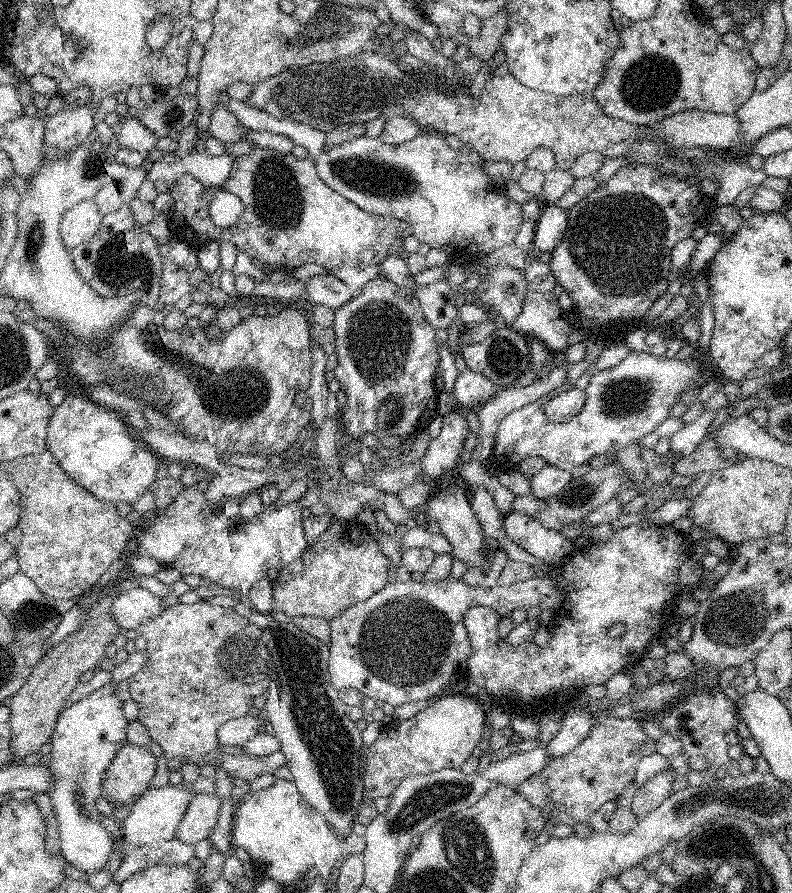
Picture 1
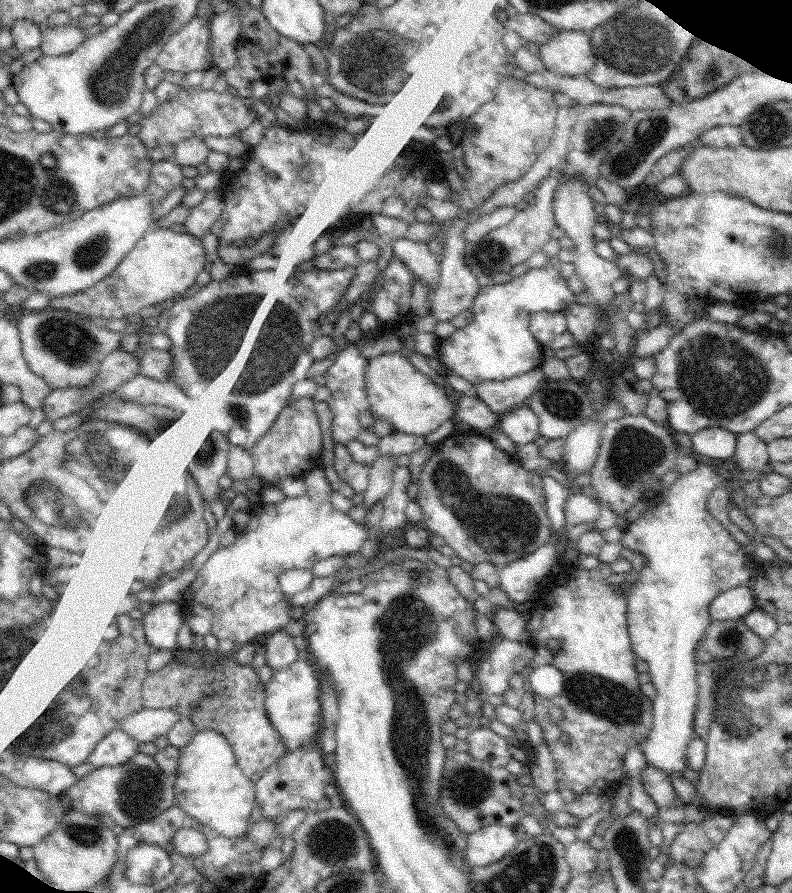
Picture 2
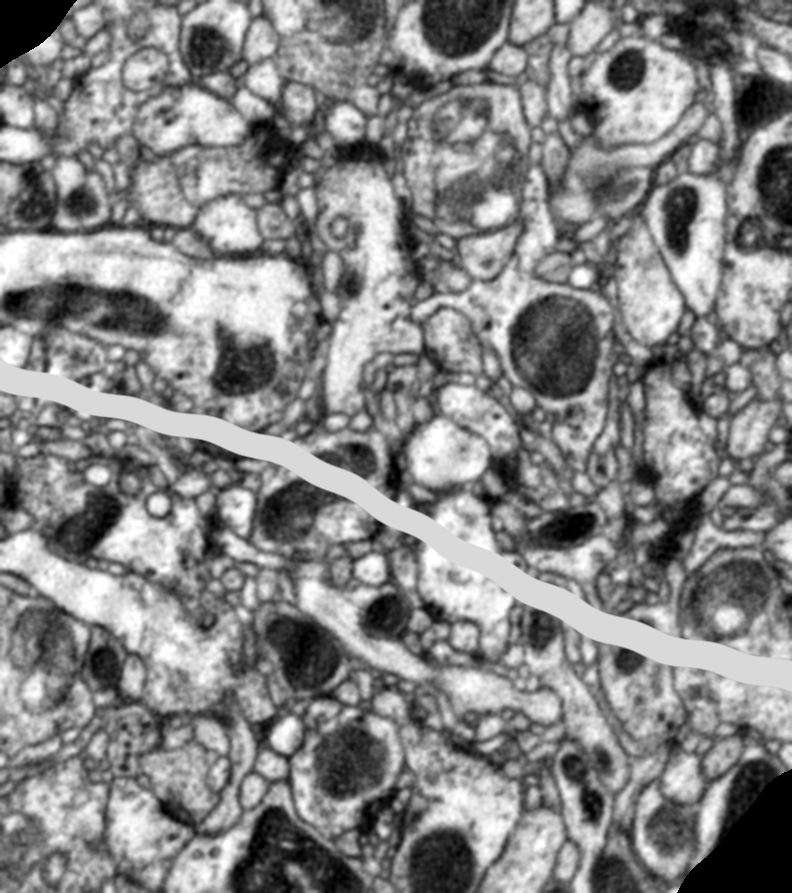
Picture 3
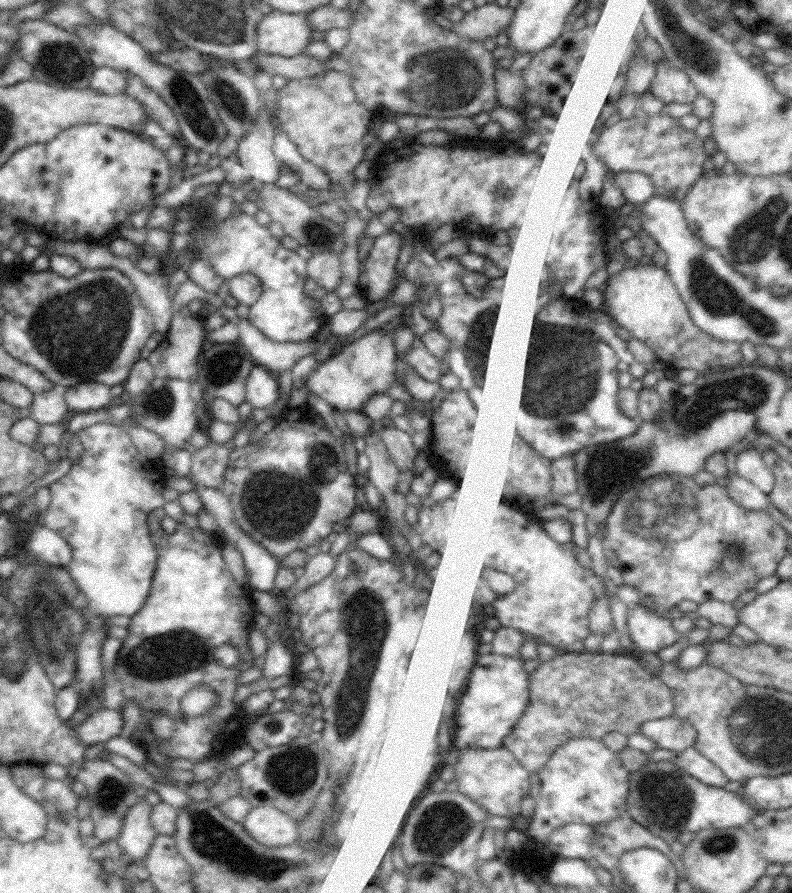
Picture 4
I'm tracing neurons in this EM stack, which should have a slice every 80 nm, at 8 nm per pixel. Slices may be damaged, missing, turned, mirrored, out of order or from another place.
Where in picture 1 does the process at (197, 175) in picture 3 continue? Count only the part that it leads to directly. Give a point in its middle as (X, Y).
(68, 540)

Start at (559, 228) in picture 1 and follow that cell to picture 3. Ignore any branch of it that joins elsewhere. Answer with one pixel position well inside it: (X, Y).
(285, 736)

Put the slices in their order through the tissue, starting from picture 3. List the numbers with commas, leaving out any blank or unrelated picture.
3, 2, 4, 1

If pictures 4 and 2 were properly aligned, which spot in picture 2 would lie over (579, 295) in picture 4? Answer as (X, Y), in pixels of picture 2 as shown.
(238, 262)

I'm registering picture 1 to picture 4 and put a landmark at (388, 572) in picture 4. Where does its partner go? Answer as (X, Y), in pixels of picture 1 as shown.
(272, 437)

